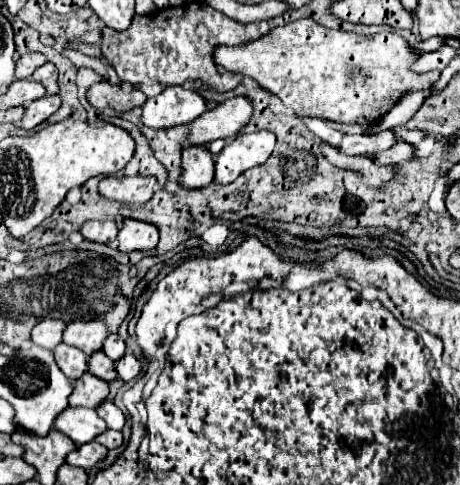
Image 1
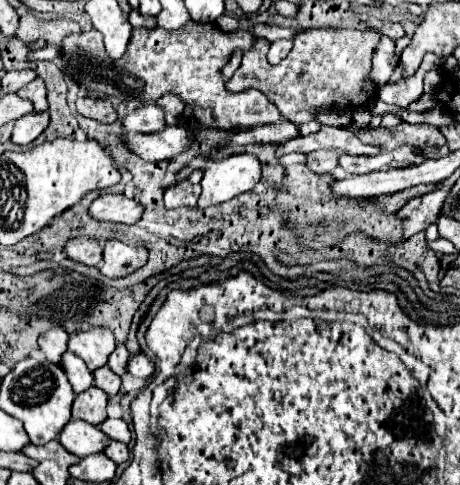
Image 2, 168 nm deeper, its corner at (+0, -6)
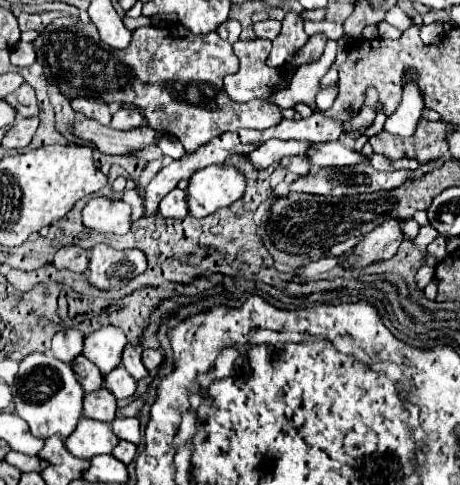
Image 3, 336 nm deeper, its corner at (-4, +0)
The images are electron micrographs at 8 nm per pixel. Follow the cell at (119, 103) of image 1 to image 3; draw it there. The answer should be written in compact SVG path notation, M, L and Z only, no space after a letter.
M76 98L72 100L72 108L82 116L98 120L100 124L110 124L112 114L108 112L108 106L104 102L96 102L92 98Z

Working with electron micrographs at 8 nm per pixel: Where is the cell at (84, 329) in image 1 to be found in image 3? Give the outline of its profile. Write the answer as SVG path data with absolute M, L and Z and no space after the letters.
M104 326L84 340L84 356L92 360L102 374L112 372L122 358L124 346L128 344L124 332L116 326Z

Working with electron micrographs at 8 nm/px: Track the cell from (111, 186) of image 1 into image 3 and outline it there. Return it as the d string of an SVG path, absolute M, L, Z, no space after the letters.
M92 198L82 210L86 228L102 234L126 234L130 230L130 204L112 198Z

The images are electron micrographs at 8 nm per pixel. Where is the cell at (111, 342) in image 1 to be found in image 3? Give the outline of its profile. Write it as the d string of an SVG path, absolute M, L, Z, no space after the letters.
M126 346L124 354L122 354L122 366L124 366L136 380L148 376L148 370L146 370L146 366L142 364L140 354L138 354L132 346Z

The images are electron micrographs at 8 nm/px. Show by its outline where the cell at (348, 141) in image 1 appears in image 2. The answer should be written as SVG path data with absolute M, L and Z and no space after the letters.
M336 150L312 152L312 154L308 154L308 166L318 174L328 174L338 166L338 160L342 154L344 152L336 152Z

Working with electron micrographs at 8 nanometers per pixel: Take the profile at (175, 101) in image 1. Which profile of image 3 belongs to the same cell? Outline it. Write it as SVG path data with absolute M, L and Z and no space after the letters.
M120 108L114 116L112 116L112 122L110 126L114 130L132 130L132 128L138 128L140 126L140 120L142 120L142 114L138 108Z

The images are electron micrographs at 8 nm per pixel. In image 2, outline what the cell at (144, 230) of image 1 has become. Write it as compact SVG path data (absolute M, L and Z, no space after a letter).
M108 240L104 244L104 256L98 264L100 272L110 278L126 276L140 266L144 266L148 260L148 248L144 246L128 246L120 240Z

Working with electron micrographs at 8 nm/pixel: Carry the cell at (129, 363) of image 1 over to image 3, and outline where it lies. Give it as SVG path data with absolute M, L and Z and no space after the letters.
M144 350L142 352L142 362L148 370L156 370L162 364L162 360L164 360L164 356L160 350Z

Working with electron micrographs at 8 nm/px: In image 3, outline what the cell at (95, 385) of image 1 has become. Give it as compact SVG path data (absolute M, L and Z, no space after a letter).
M106 388L90 392L84 396L84 414L92 420L112 422L116 418L116 398Z

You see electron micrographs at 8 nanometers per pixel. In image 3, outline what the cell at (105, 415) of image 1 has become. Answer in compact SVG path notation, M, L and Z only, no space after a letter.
M116 418L112 422L112 430L120 440L128 440L132 444L140 444L140 420L138 418Z

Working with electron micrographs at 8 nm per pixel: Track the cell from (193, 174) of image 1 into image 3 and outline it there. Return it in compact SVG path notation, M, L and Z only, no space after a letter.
M174 188L170 194L166 194L166 196L160 200L158 212L160 212L164 218L184 218L184 216L188 214L184 190Z

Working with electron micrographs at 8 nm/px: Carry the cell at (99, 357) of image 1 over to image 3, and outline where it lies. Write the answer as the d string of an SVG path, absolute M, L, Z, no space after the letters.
M118 366L110 374L104 376L104 386L118 398L130 398L136 392L136 380L126 372L124 366Z

